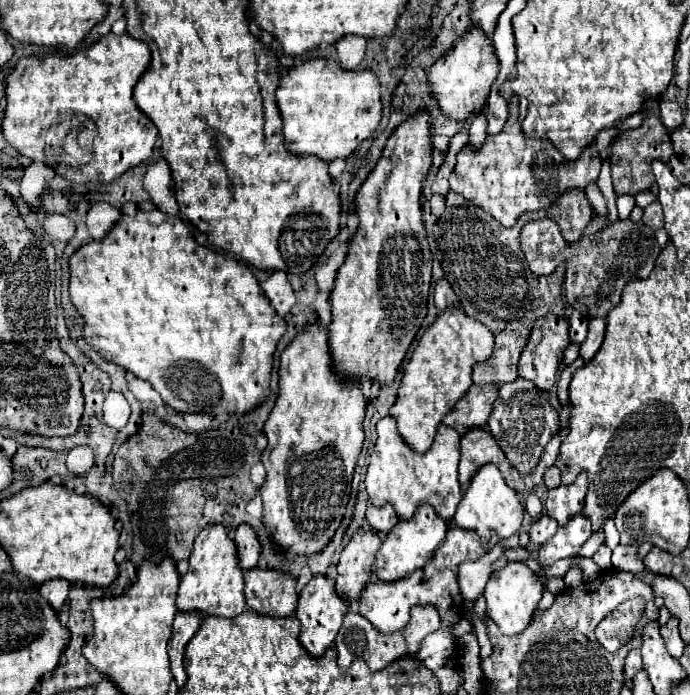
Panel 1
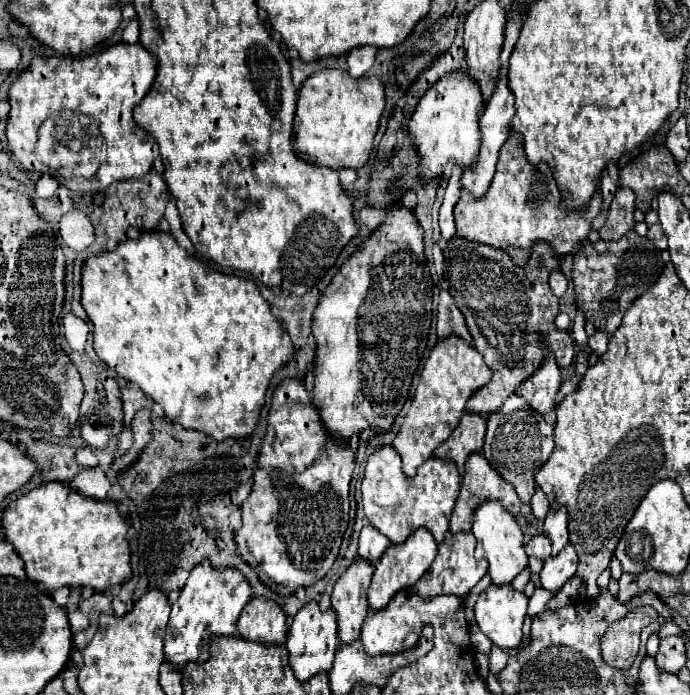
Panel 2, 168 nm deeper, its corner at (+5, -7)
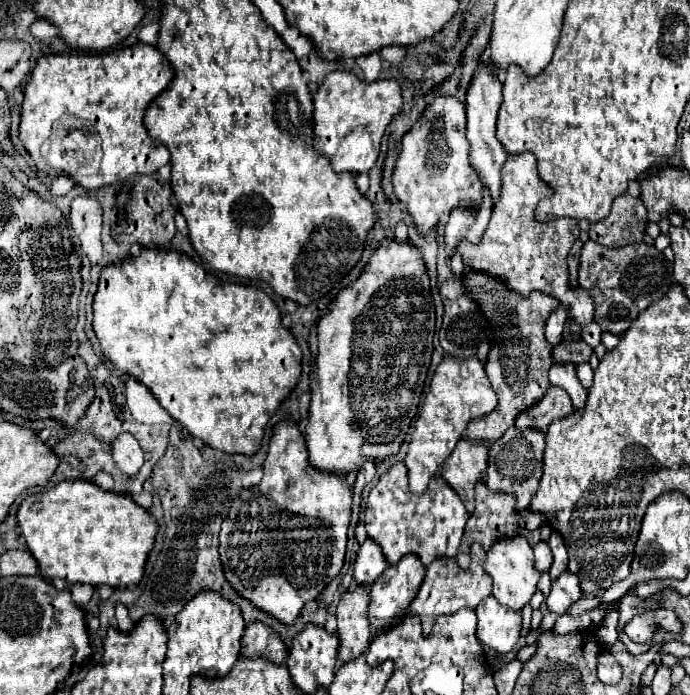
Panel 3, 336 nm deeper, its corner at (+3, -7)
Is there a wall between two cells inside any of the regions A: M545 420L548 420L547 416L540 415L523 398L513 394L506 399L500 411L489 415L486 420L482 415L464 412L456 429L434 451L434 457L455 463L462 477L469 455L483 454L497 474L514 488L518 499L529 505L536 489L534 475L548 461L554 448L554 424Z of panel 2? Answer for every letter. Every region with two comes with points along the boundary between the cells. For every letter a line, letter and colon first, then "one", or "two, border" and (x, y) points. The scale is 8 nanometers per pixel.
A: two, border (486, 420), (485, 435), (480, 452)

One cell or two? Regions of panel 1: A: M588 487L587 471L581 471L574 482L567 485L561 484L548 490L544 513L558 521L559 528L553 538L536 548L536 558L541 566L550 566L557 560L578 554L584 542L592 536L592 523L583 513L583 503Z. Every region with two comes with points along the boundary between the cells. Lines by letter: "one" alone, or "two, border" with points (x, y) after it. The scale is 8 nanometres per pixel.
A: two, border (582, 511), (578, 511), (563, 526), (559, 527)

